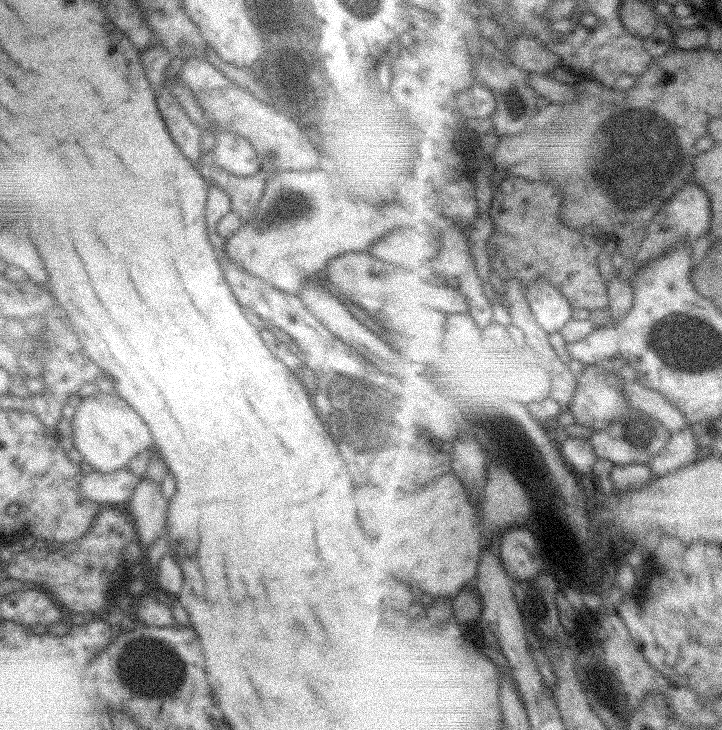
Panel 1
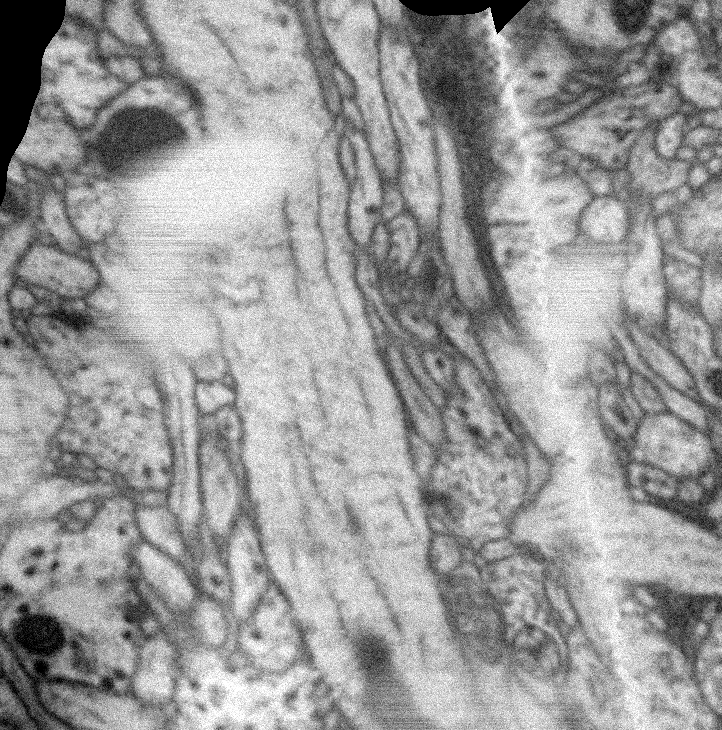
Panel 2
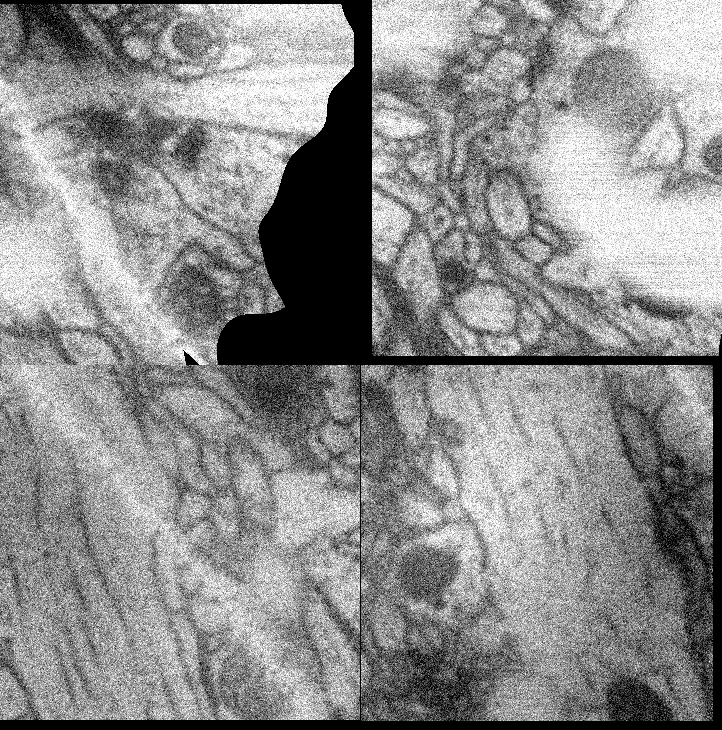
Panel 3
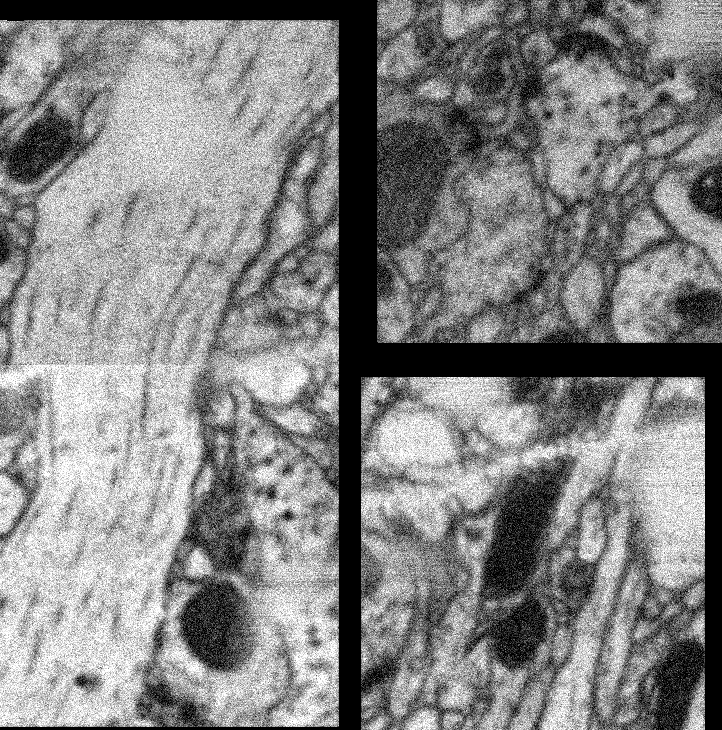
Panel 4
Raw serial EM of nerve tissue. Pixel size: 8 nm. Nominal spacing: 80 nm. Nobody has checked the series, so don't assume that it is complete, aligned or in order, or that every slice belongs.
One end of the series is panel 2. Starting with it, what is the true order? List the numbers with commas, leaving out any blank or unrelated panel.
2, 3, 1, 4

